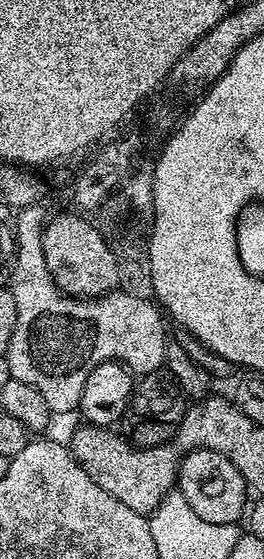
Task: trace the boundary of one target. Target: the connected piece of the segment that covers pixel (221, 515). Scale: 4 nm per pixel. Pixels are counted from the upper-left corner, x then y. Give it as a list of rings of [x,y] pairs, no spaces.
[[[191,450],[182,457],[181,465],[177,468],[176,489],[183,500],[187,500],[191,512],[195,512],[199,520],[207,520],[207,524],[240,523],[247,510],[247,487],[239,468],[235,468],[227,456],[214,450]]]

